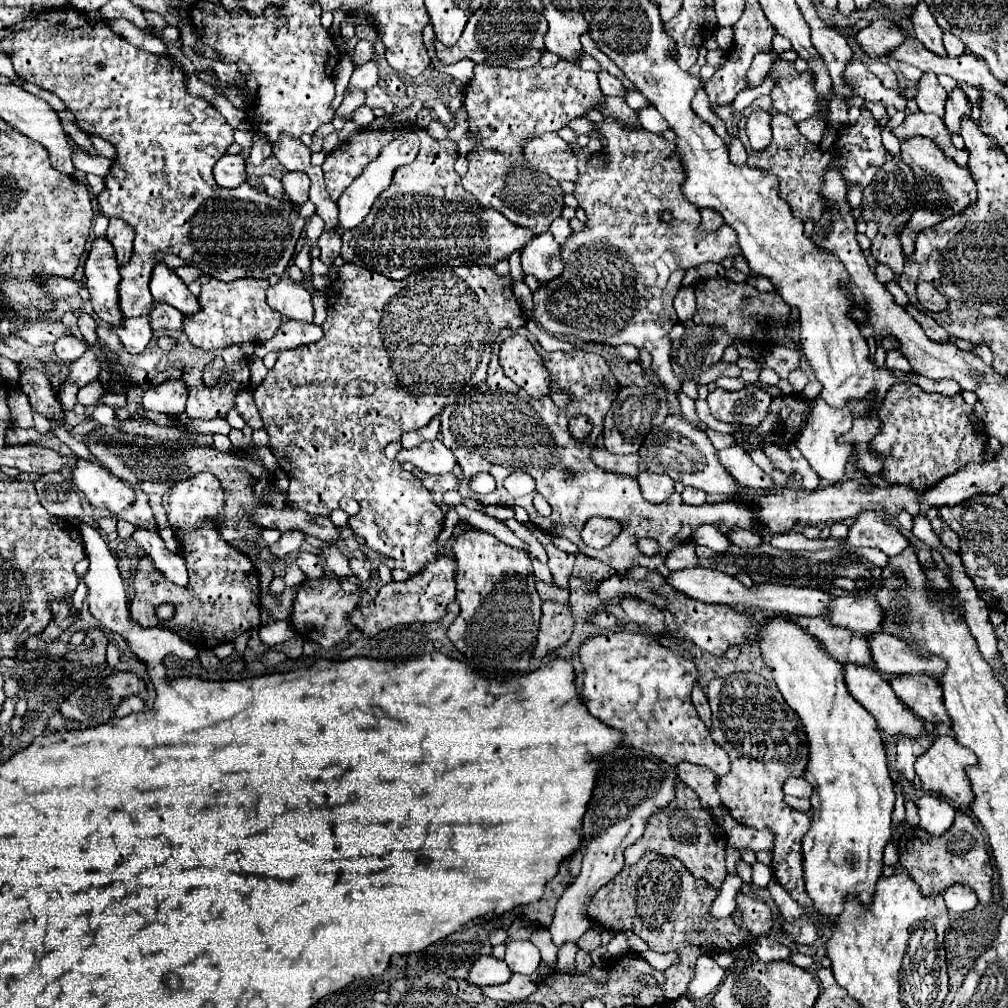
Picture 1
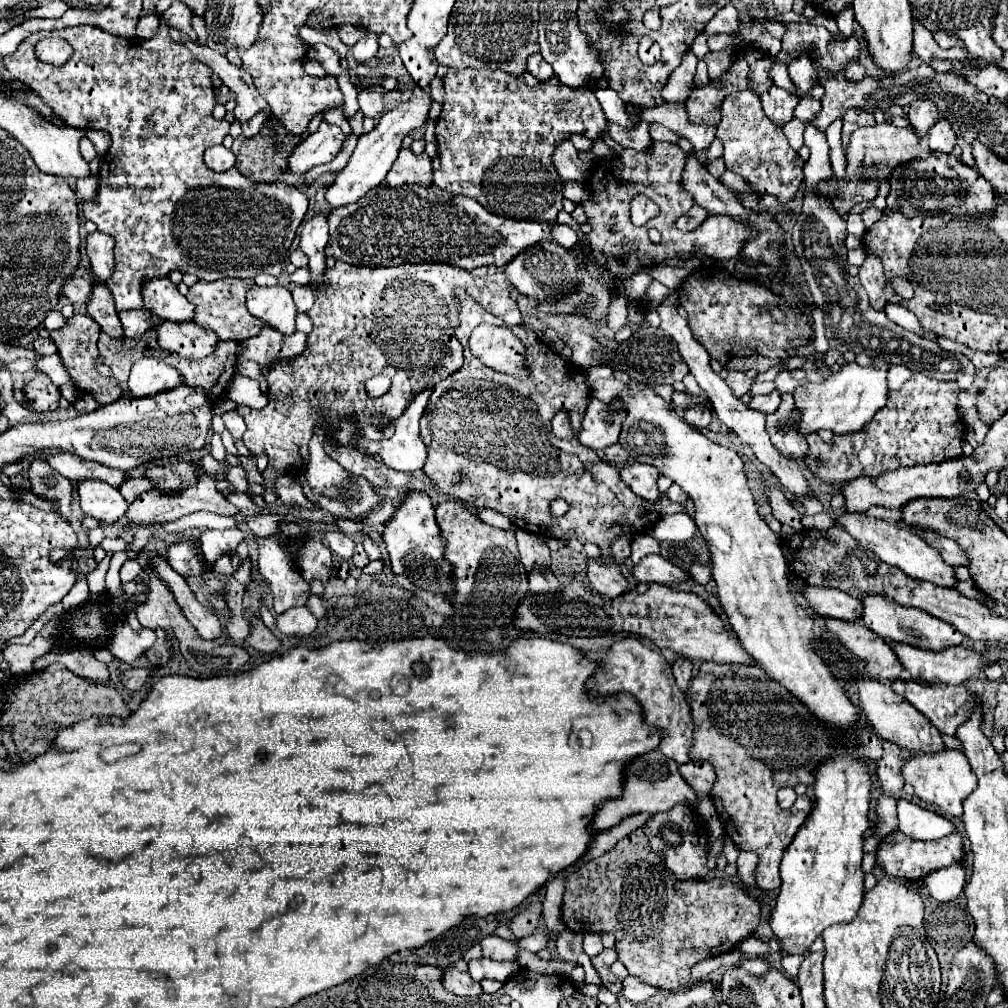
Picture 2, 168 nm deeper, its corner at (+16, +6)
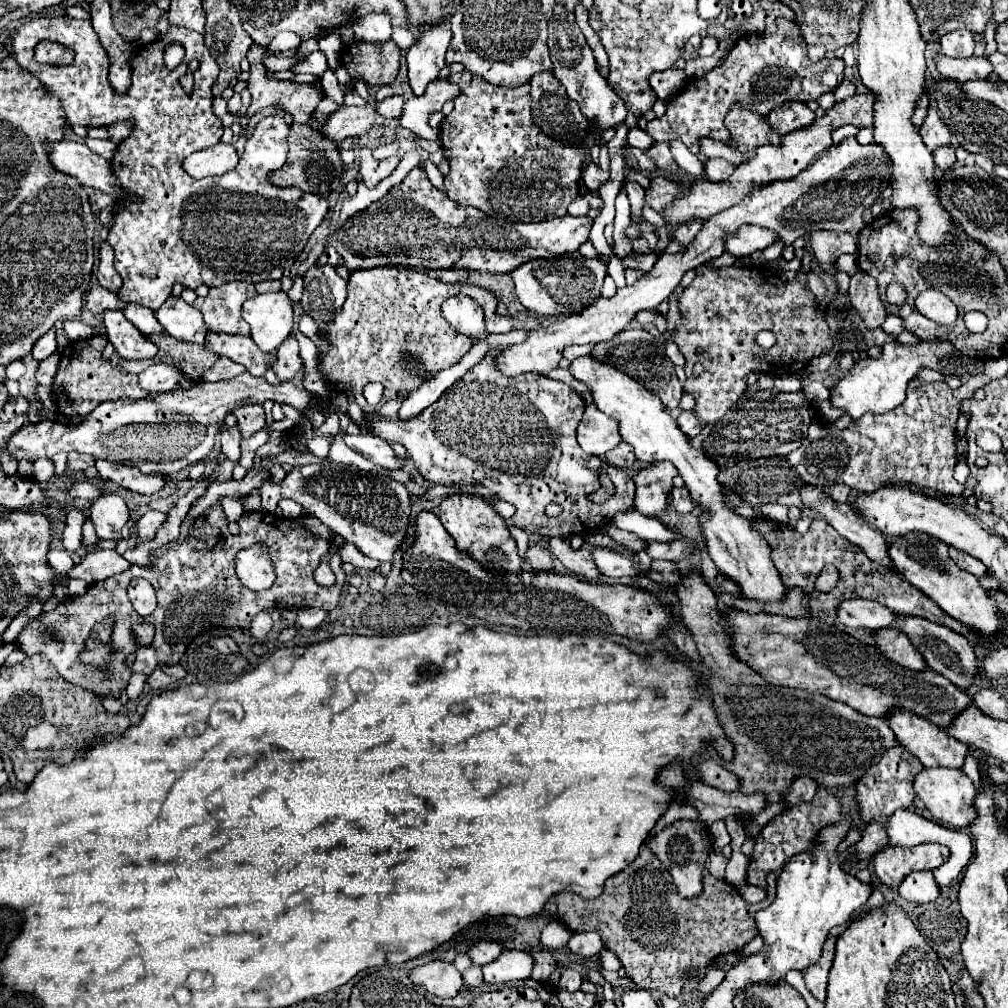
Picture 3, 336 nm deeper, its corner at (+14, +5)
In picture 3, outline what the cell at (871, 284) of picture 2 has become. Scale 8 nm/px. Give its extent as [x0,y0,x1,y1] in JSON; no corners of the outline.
[850,270,886,330]

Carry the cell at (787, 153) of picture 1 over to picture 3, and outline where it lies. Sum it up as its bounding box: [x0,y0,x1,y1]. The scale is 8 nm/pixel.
[726,106,780,152]

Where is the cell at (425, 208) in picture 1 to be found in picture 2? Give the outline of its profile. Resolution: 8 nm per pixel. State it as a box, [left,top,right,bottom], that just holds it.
[326,147,550,271]

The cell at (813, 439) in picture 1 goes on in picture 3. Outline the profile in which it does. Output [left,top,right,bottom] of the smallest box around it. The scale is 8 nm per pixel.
[830,338,984,420]

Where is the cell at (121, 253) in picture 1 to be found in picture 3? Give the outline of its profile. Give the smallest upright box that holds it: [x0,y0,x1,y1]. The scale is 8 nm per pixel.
[98,244,122,292]

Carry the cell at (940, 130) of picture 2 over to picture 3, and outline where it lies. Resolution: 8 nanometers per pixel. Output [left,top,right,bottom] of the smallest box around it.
[934,146,956,176]

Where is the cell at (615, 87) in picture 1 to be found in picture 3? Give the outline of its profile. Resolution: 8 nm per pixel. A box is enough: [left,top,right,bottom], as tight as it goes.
[628,128,654,150]

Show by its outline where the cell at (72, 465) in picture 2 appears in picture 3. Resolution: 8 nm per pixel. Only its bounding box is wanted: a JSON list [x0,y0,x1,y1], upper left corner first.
[96,460,168,496]

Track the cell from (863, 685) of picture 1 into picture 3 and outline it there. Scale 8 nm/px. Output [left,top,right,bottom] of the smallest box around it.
[886,710,970,768]

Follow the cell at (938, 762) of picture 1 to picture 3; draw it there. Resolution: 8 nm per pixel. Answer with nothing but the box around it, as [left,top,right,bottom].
[914,768,978,828]

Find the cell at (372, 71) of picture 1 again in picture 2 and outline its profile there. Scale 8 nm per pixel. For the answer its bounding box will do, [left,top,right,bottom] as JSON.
[352,33,378,65]

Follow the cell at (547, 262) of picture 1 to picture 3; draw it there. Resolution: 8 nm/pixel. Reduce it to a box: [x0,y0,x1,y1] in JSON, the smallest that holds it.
[512,252,606,316]

